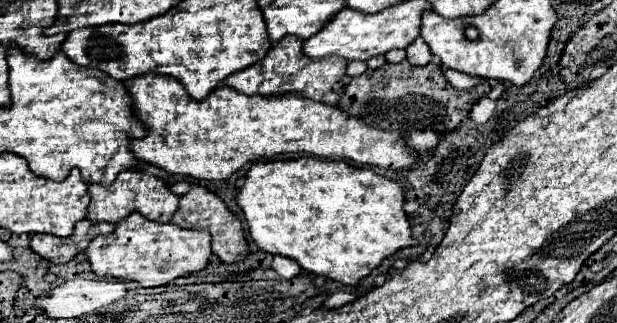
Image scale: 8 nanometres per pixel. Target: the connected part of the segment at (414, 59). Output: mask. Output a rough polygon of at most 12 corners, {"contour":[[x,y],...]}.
{"contour":[[421,37],[405,51],[411,65],[427,65],[431,51]]}

